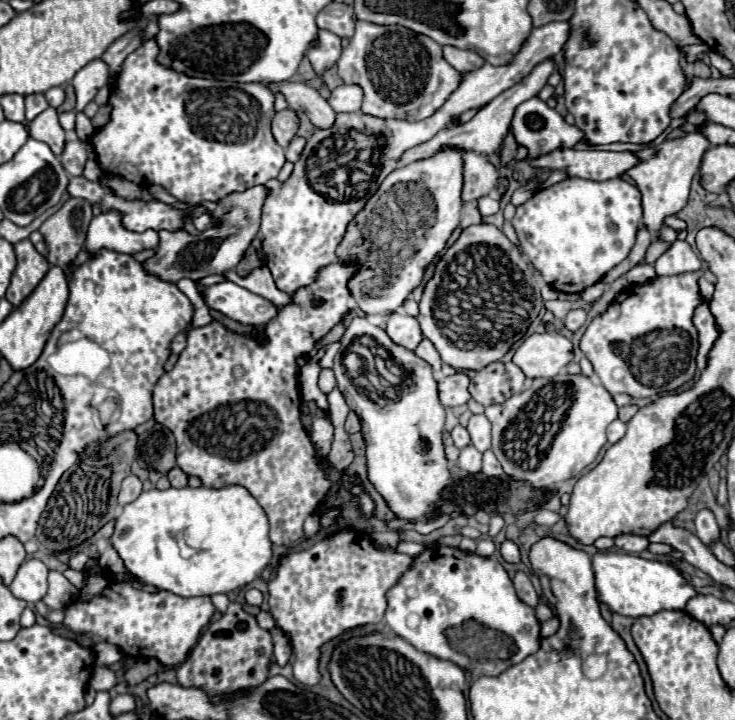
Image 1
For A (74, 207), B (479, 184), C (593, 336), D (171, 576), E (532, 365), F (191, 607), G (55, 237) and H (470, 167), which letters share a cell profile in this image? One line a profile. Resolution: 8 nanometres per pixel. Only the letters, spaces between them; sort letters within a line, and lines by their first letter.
A G
B H
C
D
E
F

